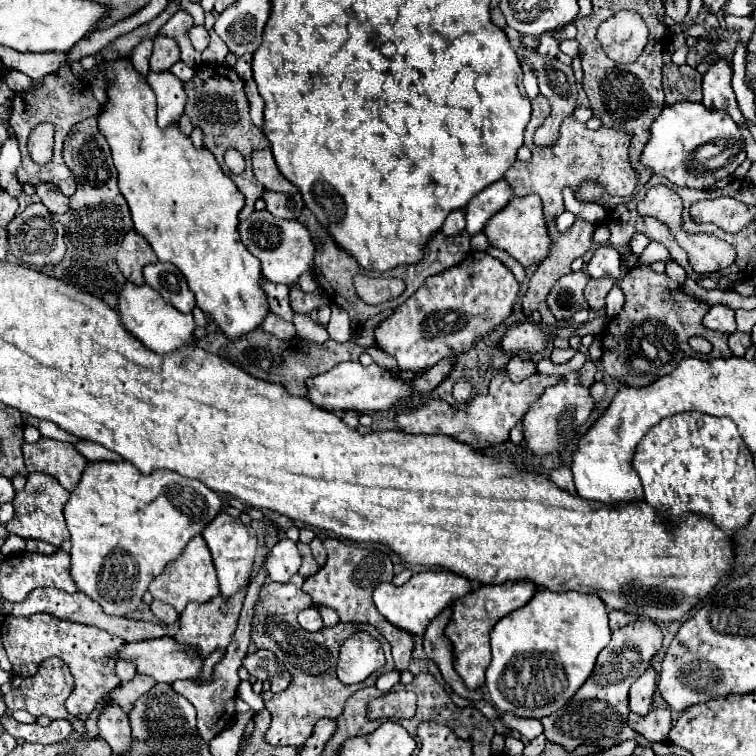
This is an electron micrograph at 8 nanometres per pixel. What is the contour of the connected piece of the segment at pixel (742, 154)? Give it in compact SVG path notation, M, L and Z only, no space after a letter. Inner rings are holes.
M680 101L664 105L666 109L652 123L652 137L644 147L640 161L654 173L668 177L674 185L686 185L692 189L708 189L722 177L732 177L734 169L746 159L746 143L742 131L726 111L706 109L702 103ZM704 145L724 145L726 149L710 159L698 159L696 153Z

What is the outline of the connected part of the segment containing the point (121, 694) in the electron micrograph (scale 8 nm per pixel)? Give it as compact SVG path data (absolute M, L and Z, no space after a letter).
M136 673L136 677L132 679L132 681L128 681L128 683L120 683L116 689L112 689L102 701L106 701L106 699L112 699L112 701L116 701L126 713L132 709L132 703L140 697L140 695L144 695L152 685L154 685L156 681L152 679L152 677L146 677L146 675L138 675Z

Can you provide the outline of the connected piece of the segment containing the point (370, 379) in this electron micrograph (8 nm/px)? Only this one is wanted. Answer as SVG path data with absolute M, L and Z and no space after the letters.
M444 359L438 365L434 365L428 373L424 373L422 377L414 379L412 383L404 383L396 377L392 377L390 371L378 367L376 363L362 367L360 363L340 363L334 369L330 369L328 373L310 377L304 385L306 385L306 399L326 411L356 411L356 413L374 413L374 411L388 411L390 407L394 407L398 401L406 399L406 397L418 397L418 395L426 395L430 393L436 385L440 385L440 381L450 373L454 361Z

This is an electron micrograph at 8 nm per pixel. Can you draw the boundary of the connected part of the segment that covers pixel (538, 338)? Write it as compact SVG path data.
M522 323L522 325L508 327L500 345L508 355L520 355L522 359L532 359L544 349L546 339L548 333L540 331L538 325Z

